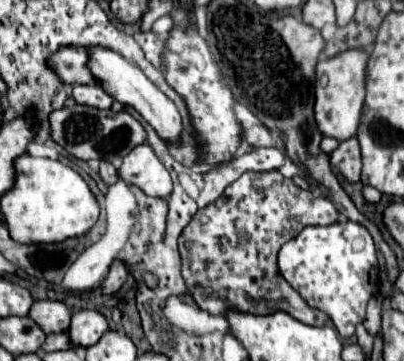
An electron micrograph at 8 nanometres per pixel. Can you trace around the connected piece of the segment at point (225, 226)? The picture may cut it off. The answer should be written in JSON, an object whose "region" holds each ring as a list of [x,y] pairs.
{"region":[[[279,171],[243,173],[235,183],[225,187],[223,195],[215,203],[199,209],[179,235],[179,253],[183,261],[183,279],[187,283],[187,291],[193,295],[201,309],[213,315],[223,315],[225,309],[235,309],[253,315],[285,311],[305,325],[321,327],[325,325],[327,315],[319,309],[309,307],[307,301],[283,279],[277,267],[277,253],[281,245],[299,235],[303,227],[331,225],[337,219],[339,213],[327,197],[313,197],[311,191],[297,187],[293,179],[285,179]]]}

